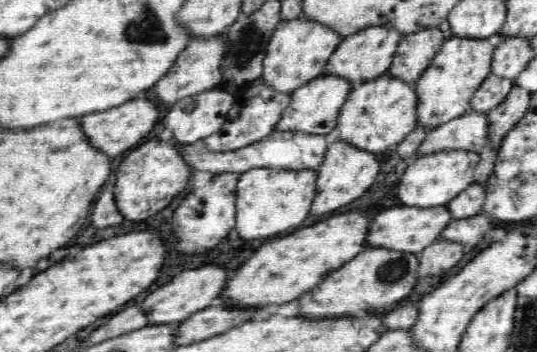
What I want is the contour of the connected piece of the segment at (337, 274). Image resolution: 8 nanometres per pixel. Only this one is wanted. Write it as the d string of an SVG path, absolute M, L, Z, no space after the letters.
M371 248L361 252L351 262L331 272L317 288L299 298L299 314L305 318L341 318L357 316L361 310L393 306L411 294L417 282L419 260L409 252L391 252L385 248Z

